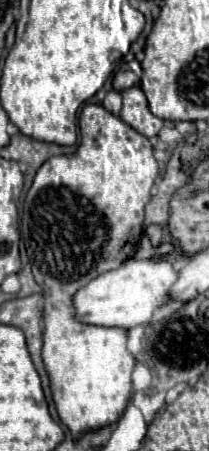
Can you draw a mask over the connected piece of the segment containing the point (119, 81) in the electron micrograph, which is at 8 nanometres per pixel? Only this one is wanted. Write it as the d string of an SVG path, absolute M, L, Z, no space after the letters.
M136 59L122 64L122 67L114 75L114 91L124 91L128 87L134 87L140 83L142 75L141 63Z

